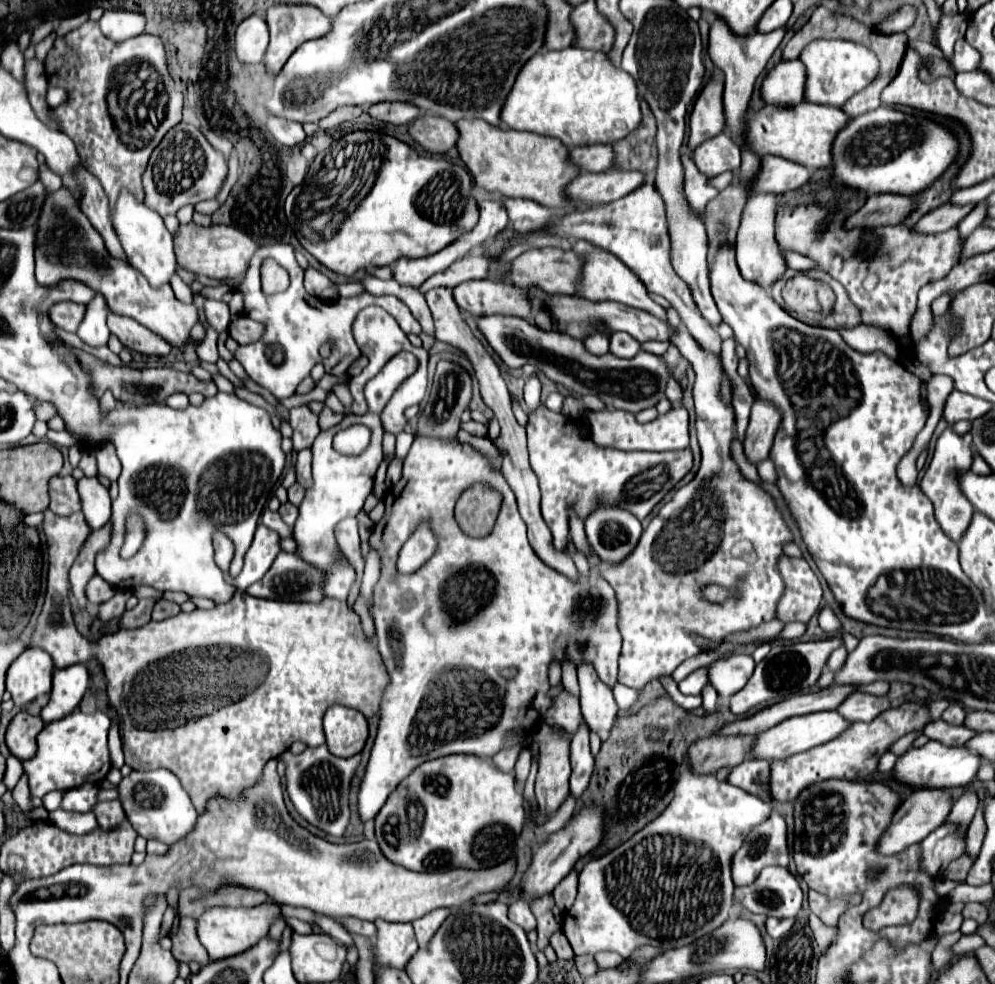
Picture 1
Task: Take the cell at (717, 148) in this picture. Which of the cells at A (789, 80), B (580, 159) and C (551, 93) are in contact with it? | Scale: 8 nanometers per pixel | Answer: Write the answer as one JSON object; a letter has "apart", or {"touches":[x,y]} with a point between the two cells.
{"A":"apart","B":"apart","C":"apart"}

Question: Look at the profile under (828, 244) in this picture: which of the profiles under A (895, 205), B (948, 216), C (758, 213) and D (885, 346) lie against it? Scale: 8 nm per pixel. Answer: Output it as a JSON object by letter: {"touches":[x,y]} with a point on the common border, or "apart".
{"A":{"touches":[870,228]},"B":{"touches":[931,234]},"C":{"touches":[775,228]},"D":{"touches":[885,330]}}

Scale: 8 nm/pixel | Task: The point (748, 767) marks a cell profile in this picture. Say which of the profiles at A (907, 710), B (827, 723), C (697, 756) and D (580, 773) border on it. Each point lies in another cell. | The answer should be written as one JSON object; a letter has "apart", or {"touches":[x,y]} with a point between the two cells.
{"A":{"touches":[769,784]},"B":{"touches":[759,758]},"C":{"touches":[739,763]},"D":"apart"}

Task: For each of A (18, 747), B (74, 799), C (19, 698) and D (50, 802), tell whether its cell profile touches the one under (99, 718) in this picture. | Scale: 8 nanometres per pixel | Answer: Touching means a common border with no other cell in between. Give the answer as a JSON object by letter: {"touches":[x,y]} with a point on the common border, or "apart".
{"A":{"touches":[36,745]},"B":{"touches":[82,785]},"C":"apart","D":{"touches":[53,790]}}

